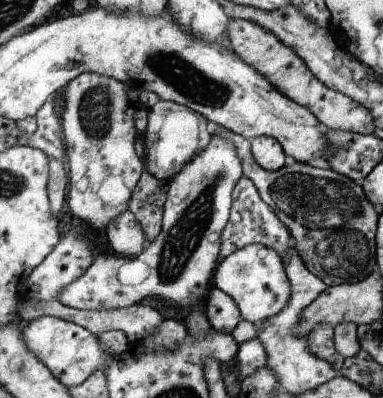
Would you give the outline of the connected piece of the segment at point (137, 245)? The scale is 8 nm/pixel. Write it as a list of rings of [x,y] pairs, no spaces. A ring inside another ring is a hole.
[[[130,210],[114,218],[106,228],[106,236],[109,238],[110,246],[122,254],[122,256],[135,256],[142,254],[145,249],[146,236],[142,225]]]

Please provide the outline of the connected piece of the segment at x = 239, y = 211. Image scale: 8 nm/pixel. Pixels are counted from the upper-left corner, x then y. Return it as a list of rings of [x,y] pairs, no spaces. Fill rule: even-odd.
[[[242,176],[238,180],[238,184],[234,186],[234,192],[232,192],[232,200],[234,202],[232,202],[230,220],[220,234],[220,242],[222,242],[220,256],[222,258],[230,256],[236,250],[240,250],[249,244],[263,244],[266,248],[272,248],[284,260],[288,256],[288,250],[293,247],[290,231],[276,217],[272,208],[262,200],[258,189],[249,178]]]

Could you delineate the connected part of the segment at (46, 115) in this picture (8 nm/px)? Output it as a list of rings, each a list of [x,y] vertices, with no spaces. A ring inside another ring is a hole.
[[[52,99],[42,105],[42,110],[38,110],[35,118],[37,129],[28,138],[28,146],[39,148],[52,158],[58,158],[60,162],[64,162],[66,152],[64,152],[61,118],[54,110]]]

